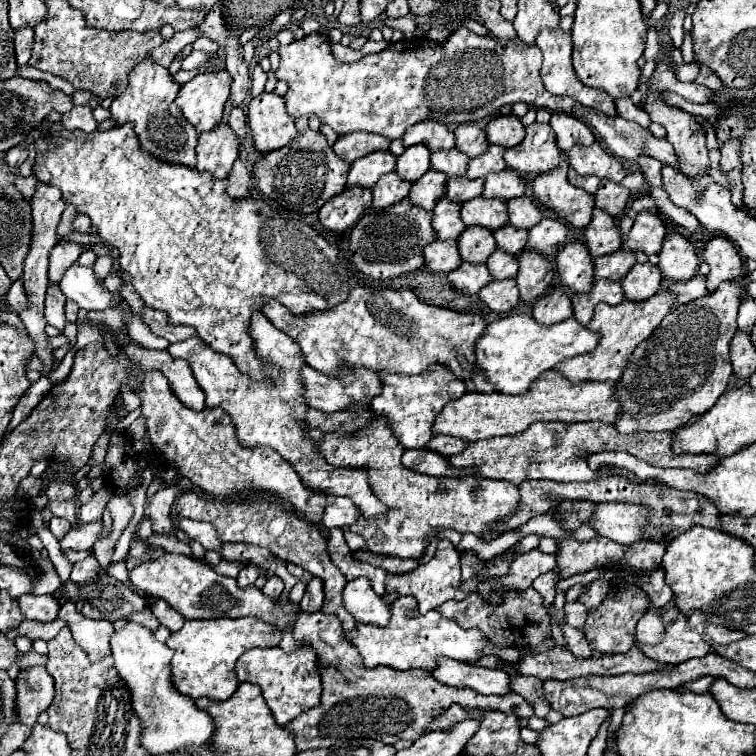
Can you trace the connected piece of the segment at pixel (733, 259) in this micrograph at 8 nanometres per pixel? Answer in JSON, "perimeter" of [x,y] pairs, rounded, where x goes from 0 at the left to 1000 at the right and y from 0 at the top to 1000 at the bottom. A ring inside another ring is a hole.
{"perimeter":[[[954,311],[943,313],[933,327],[930,343],[940,353],[940,358],[935,364],[938,385],[946,385],[951,380],[951,374],[975,369],[983,361],[983,343],[962,313],[954,313]]]}

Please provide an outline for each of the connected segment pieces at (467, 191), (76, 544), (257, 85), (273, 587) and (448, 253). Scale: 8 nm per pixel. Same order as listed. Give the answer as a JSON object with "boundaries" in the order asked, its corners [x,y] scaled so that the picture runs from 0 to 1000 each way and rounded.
{"boundaries":[[[[597,234],[591,239],[589,261],[602,269],[615,269],[620,263],[634,261],[639,253],[639,237],[618,237],[618,234]]],[[[115,692],[102,700],[94,700],[78,718],[83,729],[120,729],[123,718],[128,716],[136,694],[134,692]]],[[[337,86],[332,94],[332,128],[340,128],[343,123],[348,123],[351,107],[353,107],[353,97],[348,97],[348,91]]],[[[361,761],[361,763],[356,763],[356,769],[351,771],[351,776],[345,779],[353,790],[358,790],[358,792],[366,792],[369,787],[372,787],[372,782],[374,782],[374,769],[366,763],[366,761]]],[[[575,316],[573,321],[567,321],[560,329],[560,340],[562,340],[562,351],[578,361],[597,361],[599,356],[604,356],[610,351],[604,319],[599,319],[599,316],[594,316],[594,319]]]]}

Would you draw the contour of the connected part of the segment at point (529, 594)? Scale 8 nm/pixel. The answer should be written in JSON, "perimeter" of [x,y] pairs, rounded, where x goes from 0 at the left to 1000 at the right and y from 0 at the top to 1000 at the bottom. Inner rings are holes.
{"perimeter":[[[700,776],[694,782],[694,790],[684,787],[684,784],[671,787],[668,798],[660,800],[660,803],[639,798],[626,784],[626,787],[620,787],[612,795],[591,795],[578,808],[586,816],[591,816],[591,819],[602,819],[612,832],[628,829],[628,832],[639,835],[639,840],[647,848],[655,848],[655,853],[676,853],[676,856],[692,858],[692,856],[705,856],[705,853],[716,851],[721,843],[729,840],[729,827],[726,827],[724,808],[718,803],[718,792],[716,792],[716,787],[705,776]]]}

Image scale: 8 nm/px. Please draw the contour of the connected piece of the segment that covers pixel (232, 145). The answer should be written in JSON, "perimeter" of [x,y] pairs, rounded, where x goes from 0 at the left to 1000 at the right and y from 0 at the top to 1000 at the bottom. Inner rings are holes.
{"perimeter":[[[290,163],[284,171],[266,176],[261,200],[261,226],[276,226],[284,237],[298,237],[316,208],[316,181],[303,165]]]}

